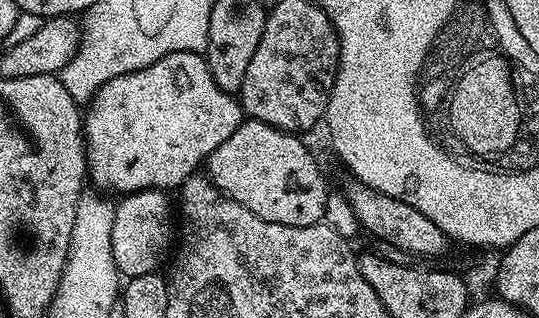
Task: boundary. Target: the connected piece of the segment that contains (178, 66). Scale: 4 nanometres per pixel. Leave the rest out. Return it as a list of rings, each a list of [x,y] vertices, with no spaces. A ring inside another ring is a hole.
[[[170,53],[136,73],[109,79],[91,98],[83,119],[90,180],[96,181],[100,190],[118,195],[136,193],[142,189],[178,190],[198,170],[195,168],[198,165],[200,168],[211,153],[217,151],[229,135],[233,135],[244,119],[243,106],[238,100],[217,87],[203,53]]]

